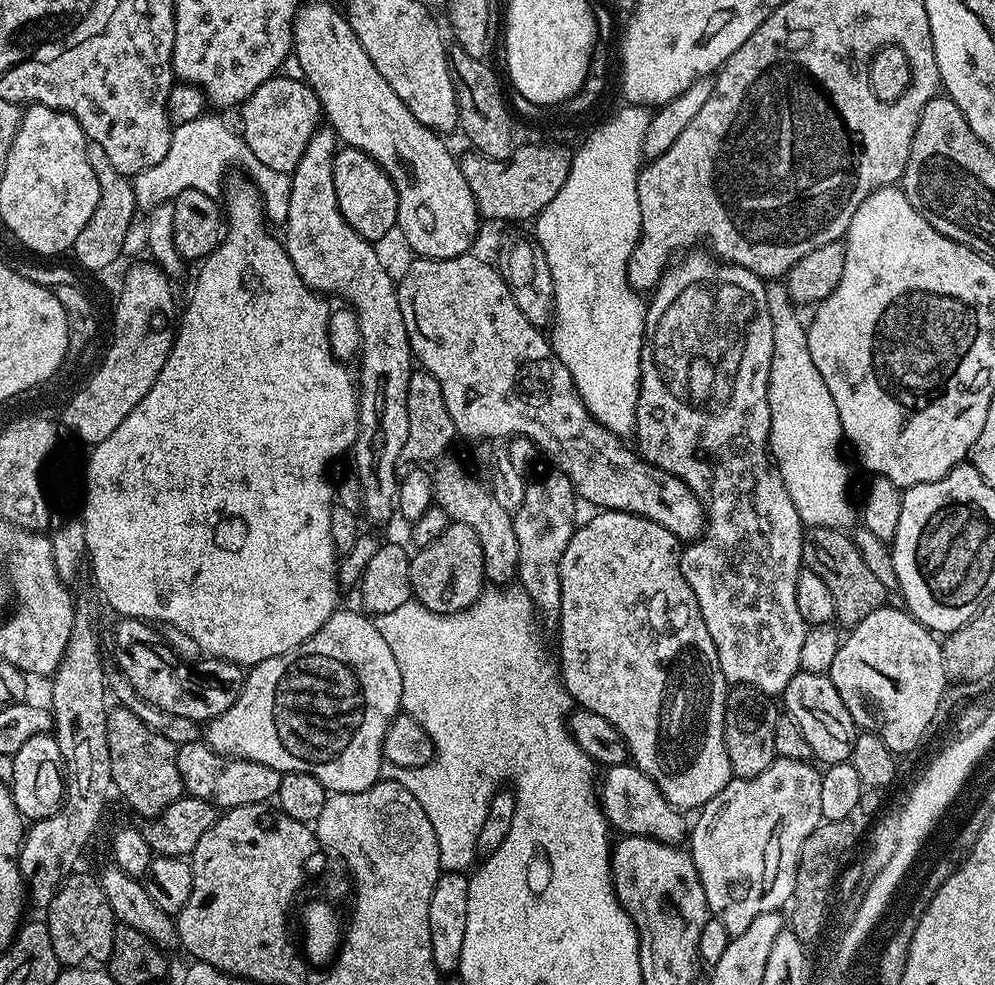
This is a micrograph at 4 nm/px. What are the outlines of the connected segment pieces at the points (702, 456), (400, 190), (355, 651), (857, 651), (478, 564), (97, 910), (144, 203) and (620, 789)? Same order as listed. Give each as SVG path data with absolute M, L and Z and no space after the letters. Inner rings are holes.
M692 250L681 255L665 271L664 277L654 289L656 297L650 300L644 313L644 345L640 351L640 393L636 407L635 447L649 464L658 466L670 474L674 474L702 502L704 507L704 535L693 540L680 553L680 569L694 590L694 598L698 598L698 610L702 610L702 618L706 622L706 630L710 630L710 638L714 638L714 646L718 650L718 662L722 666L722 674L728 679L729 685L748 684L759 692L765 692L773 698L779 697L786 690L790 678L800 671L802 658L802 642L806 625L798 610L796 587L798 574L804 563L802 558L802 542L806 531L800 522L798 510L794 510L794 502L782 482L782 474L776 469L772 459L768 439L770 430L770 398L768 383L770 382L770 362L774 354L774 326L770 318L770 306L766 298L766 284L761 277L737 264L717 258L708 250Z
M305 3L296 14L292 24L292 46L294 55L302 66L303 79L316 92L320 100L320 111L327 127L336 131L337 137L349 148L361 148L394 182L398 194L398 214L396 226L405 234L406 240L417 257L426 260L445 260L465 255L473 247L477 229L482 217L476 208L474 194L463 177L461 161L452 157L452 152L443 144L441 137L431 132L390 90L390 82L378 74L374 62L362 50L362 42L348 24L347 15L328 4Z
M338 610L330 617L323 626L320 627L310 638L306 638L306 642L302 642L298 646L294 646L294 650L286 650L286 654L278 654L274 658L266 658L262 662L251 665L247 669L244 685L242 686L242 694L238 694L238 702L234 702L234 706L230 706L230 710L226 710L226 714L222 714L218 718L207 721L204 733L200 733L197 721L190 718L178 718L174 714L170 714L166 710L158 710L158 706L148 704L145 700L137 699L131 705L134 714L138 714L138 718L142 718L142 722L146 722L146 726L150 726L150 730L154 730L158 734L162 734L162 738L166 738L174 745L182 745L186 742L194 742L202 739L218 754L223 756L231 756L233 760L249 760L250 762L258 762L262 766L270 766L279 772L305 772L306 774L314 774L314 778L318 778L318 782L322 782L322 786L328 789L329 793L338 792L361 792L370 786L374 786L377 780L381 779L380 767L386 763L384 758L384 735L390 726L390 722L395 718L397 712L401 711L400 699L402 698L402 674L400 673L400 663L394 658L392 648L386 646L386 638L384 634L376 628L375 619L369 618L363 611L344 612Z
M885 606L874 610L874 614L866 614L866 618L862 618L862 622L858 622L850 629L841 639L838 654L834 654L834 662L830 666L830 670L826 674L834 682L834 690L838 690L838 698L842 698L842 702L846 706L846 710L850 710L850 718L854 718L857 729L873 732L878 738L882 738L882 742L886 742L888 749L894 754L900 752L912 752L920 744L920 739L928 732L928 727L932 724L932 719L936 716L936 711L940 708L940 703L944 700L944 684L946 685L946 677L944 674L944 659L940 653L942 644L939 639L924 625L919 624L911 612L903 607L891 608Z
M452 522L437 540L416 553L411 557L410 566L412 595L417 604L431 612L461 612L485 591L482 542L478 542L478 534L470 526Z
M73 871L46 906L50 942L54 942L54 954L58 954L65 969L107 965L118 927L118 921L99 879L80 871Z
M203 114L192 122L173 127L170 147L165 158L148 170L132 178L137 207L142 210L153 208L164 201L174 200L183 190L196 189L210 197L223 191L228 168L243 154L241 137L222 120Z
M631 762L613 764L607 769L598 788L598 799L604 816L617 833L625 836L652 836L663 844L679 845L680 839L690 832L689 821L684 821L685 813L674 807L658 790L658 786L644 771Z

